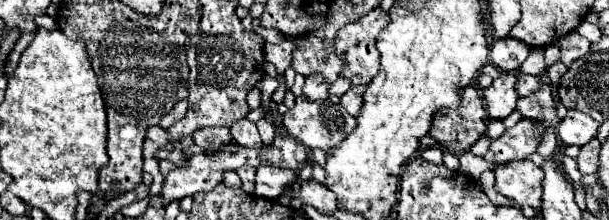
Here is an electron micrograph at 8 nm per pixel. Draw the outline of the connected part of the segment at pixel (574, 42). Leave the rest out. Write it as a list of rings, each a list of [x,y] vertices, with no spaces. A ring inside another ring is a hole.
[[[576,30],[574,32],[570,32],[570,34],[566,34],[562,40],[558,40],[560,42],[560,56],[562,56],[562,62],[566,64],[566,66],[570,66],[574,60],[578,60],[578,58],[582,58],[582,56],[586,56],[588,54],[588,50],[590,50],[590,42],[584,38],[584,36],[580,36]]]

